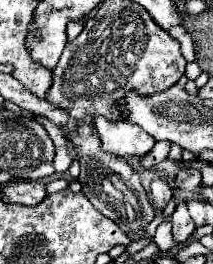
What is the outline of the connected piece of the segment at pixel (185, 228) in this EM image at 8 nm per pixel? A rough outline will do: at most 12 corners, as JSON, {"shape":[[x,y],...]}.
{"shape":[[185,202],[171,214],[173,240],[189,242],[193,224]]}

